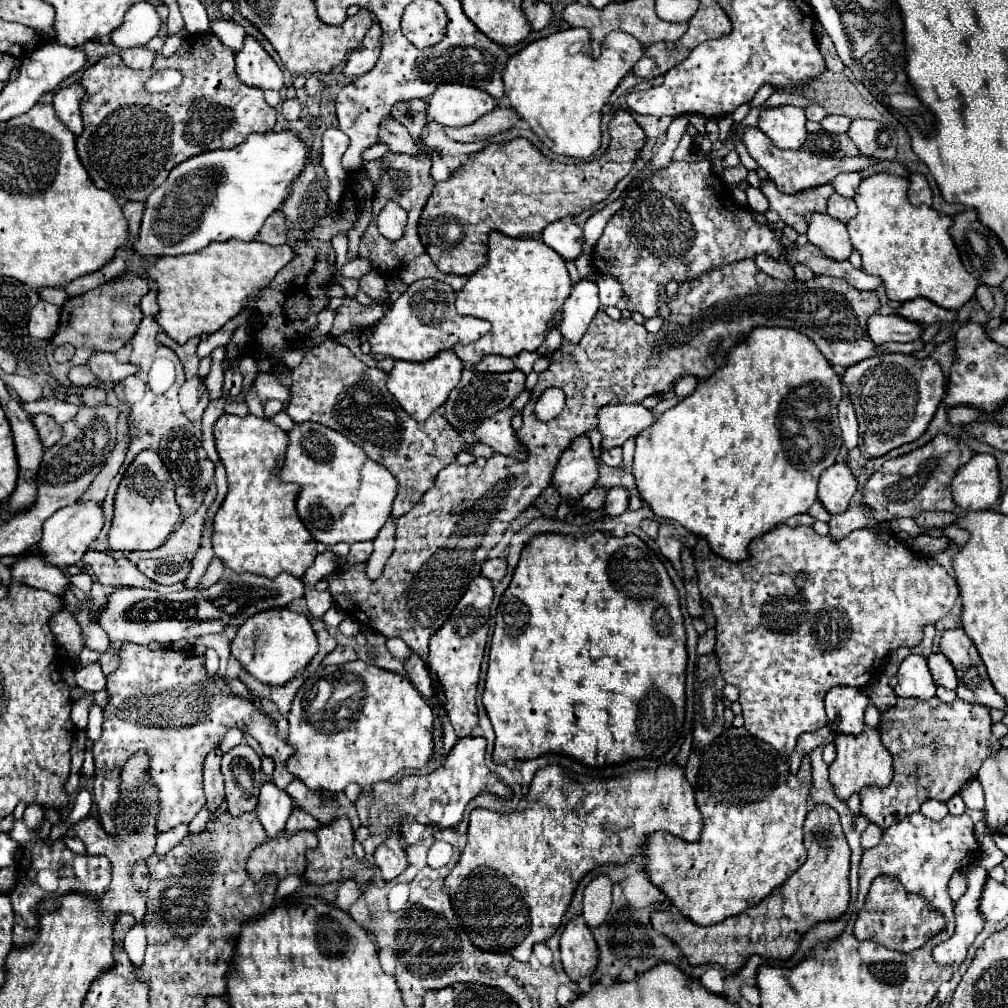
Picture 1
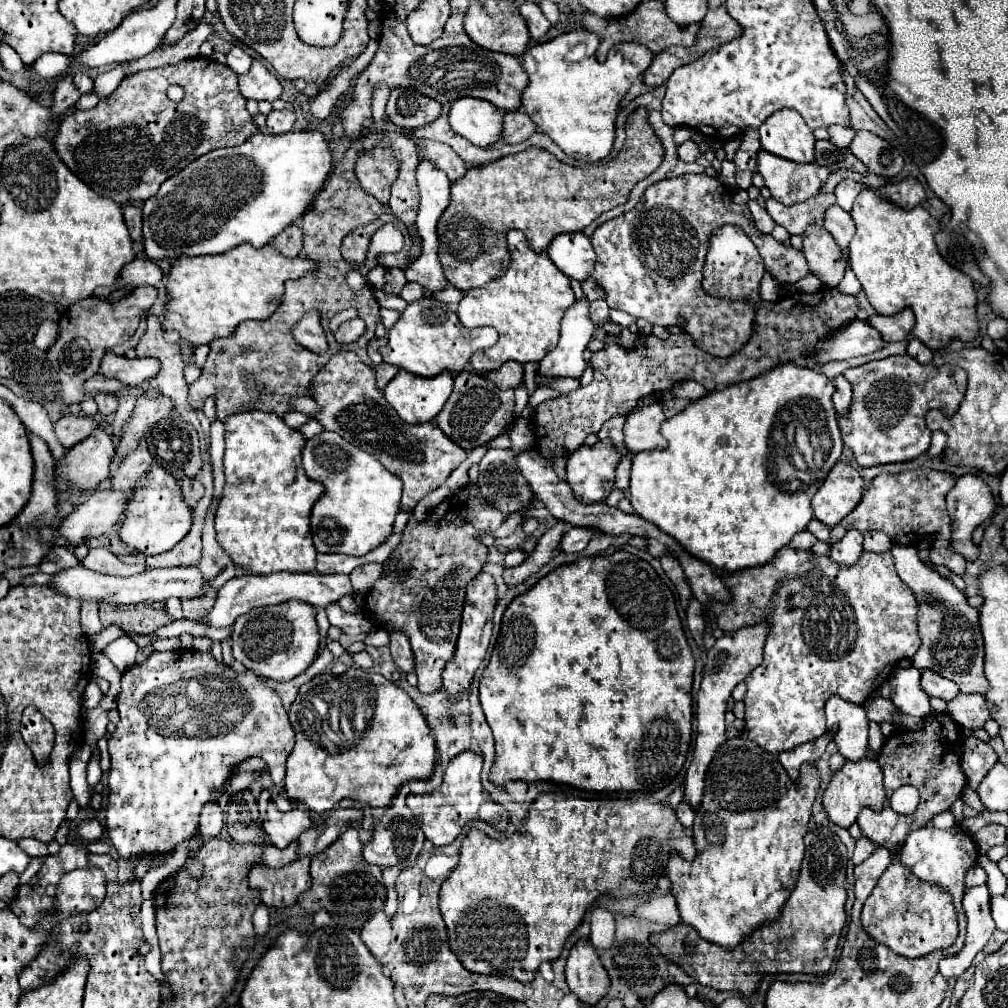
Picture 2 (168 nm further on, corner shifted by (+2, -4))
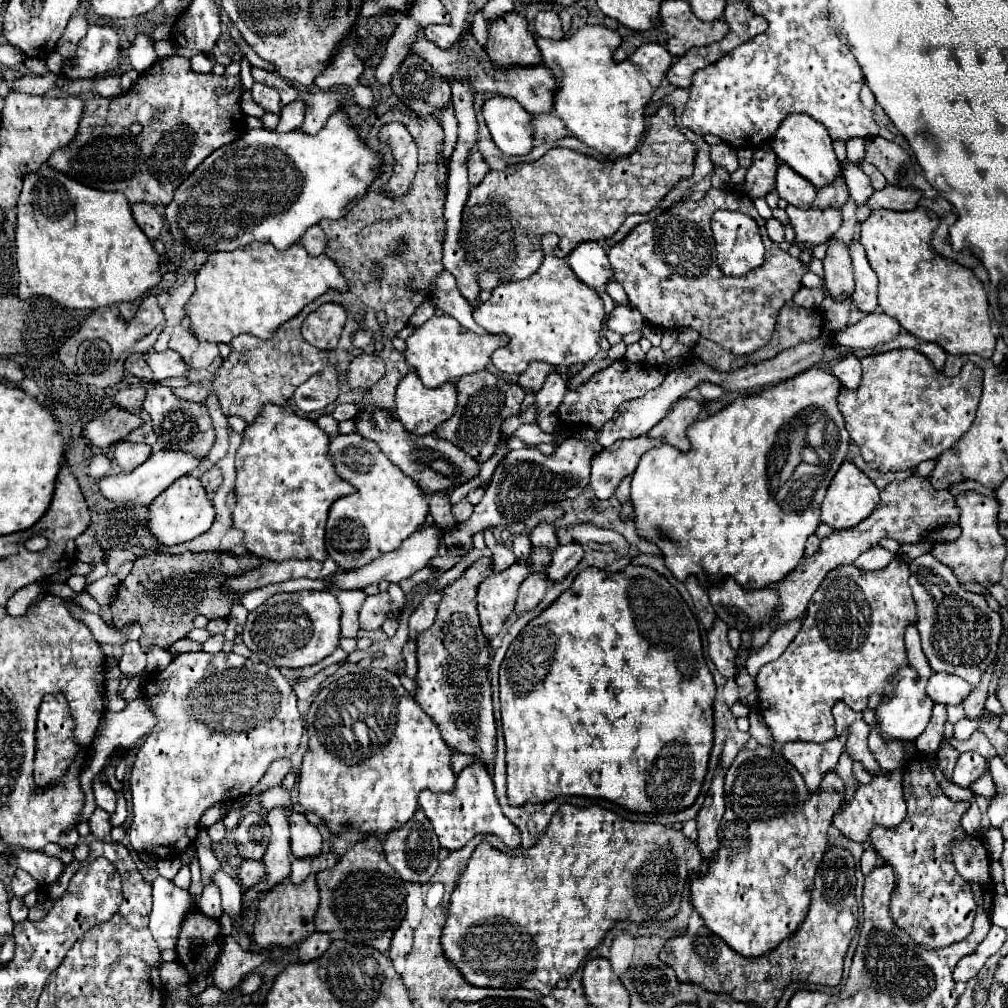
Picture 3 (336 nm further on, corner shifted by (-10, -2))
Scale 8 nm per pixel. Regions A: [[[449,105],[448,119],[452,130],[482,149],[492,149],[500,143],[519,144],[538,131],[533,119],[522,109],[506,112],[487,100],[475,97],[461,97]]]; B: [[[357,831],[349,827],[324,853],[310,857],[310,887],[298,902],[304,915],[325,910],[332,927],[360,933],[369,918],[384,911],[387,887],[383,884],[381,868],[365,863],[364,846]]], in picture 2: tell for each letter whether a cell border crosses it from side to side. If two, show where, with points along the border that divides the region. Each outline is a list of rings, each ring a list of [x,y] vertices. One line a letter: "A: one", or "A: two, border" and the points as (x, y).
A: two, border (505, 111), (502, 132), (500, 134), (501, 142)
B: one

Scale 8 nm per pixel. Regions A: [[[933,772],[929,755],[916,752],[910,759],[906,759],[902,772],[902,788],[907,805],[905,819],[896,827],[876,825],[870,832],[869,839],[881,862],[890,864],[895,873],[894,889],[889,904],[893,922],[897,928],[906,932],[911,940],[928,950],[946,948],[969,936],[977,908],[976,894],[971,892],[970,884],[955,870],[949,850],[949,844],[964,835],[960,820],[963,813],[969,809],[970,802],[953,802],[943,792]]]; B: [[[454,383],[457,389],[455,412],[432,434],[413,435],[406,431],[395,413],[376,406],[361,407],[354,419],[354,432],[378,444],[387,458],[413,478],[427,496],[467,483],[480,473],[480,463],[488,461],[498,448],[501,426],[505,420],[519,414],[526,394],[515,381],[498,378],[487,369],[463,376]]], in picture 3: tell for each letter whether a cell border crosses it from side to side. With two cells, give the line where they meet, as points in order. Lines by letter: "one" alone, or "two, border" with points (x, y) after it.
A: one
B: two, border (433, 433), (453, 443), (479, 463)

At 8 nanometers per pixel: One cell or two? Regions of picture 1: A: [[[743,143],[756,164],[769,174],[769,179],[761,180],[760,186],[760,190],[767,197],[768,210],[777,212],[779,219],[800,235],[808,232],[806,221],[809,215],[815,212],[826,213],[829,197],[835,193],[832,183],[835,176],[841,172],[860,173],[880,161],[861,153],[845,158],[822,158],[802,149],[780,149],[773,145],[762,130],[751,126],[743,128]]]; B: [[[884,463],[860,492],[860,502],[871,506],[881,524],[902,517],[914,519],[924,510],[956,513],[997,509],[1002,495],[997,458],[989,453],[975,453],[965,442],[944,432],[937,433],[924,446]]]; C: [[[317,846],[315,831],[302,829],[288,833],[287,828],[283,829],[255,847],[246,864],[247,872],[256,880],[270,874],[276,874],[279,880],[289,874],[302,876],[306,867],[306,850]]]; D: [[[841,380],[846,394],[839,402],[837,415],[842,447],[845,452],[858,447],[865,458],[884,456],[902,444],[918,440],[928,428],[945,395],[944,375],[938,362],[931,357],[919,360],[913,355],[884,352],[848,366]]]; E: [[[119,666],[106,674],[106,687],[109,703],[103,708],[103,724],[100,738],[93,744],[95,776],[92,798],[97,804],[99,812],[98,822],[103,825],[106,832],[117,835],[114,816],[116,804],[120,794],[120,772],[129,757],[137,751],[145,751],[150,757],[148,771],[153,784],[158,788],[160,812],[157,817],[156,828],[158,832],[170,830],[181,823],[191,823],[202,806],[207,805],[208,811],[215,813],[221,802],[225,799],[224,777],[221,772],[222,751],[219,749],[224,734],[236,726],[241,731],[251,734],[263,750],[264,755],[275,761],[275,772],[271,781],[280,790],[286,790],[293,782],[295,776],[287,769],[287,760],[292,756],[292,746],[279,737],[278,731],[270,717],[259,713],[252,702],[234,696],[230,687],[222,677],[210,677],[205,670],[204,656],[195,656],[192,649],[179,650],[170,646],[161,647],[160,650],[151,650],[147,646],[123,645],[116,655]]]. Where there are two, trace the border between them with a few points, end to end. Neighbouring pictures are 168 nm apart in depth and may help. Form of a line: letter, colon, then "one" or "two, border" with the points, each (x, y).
A: two, border (769, 179), (779, 190), (787, 193), (807, 189), (814, 185), (831, 183)
B: two, border (976, 453), (950, 479), (952, 498), (959, 510)
C: one
D: two, border (846, 395), (851, 402), (857, 421), (858, 446)
E: two, border (218, 747), (214, 747), (203, 759), (201, 776), (203, 778), (206, 804)

